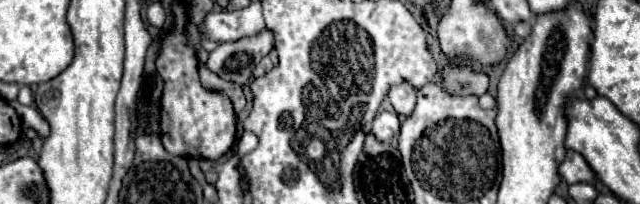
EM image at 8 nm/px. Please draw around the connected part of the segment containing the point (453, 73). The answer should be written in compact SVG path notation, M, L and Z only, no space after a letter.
M451 65L441 71L443 87L451 95L483 95L489 87L489 77L469 65Z

